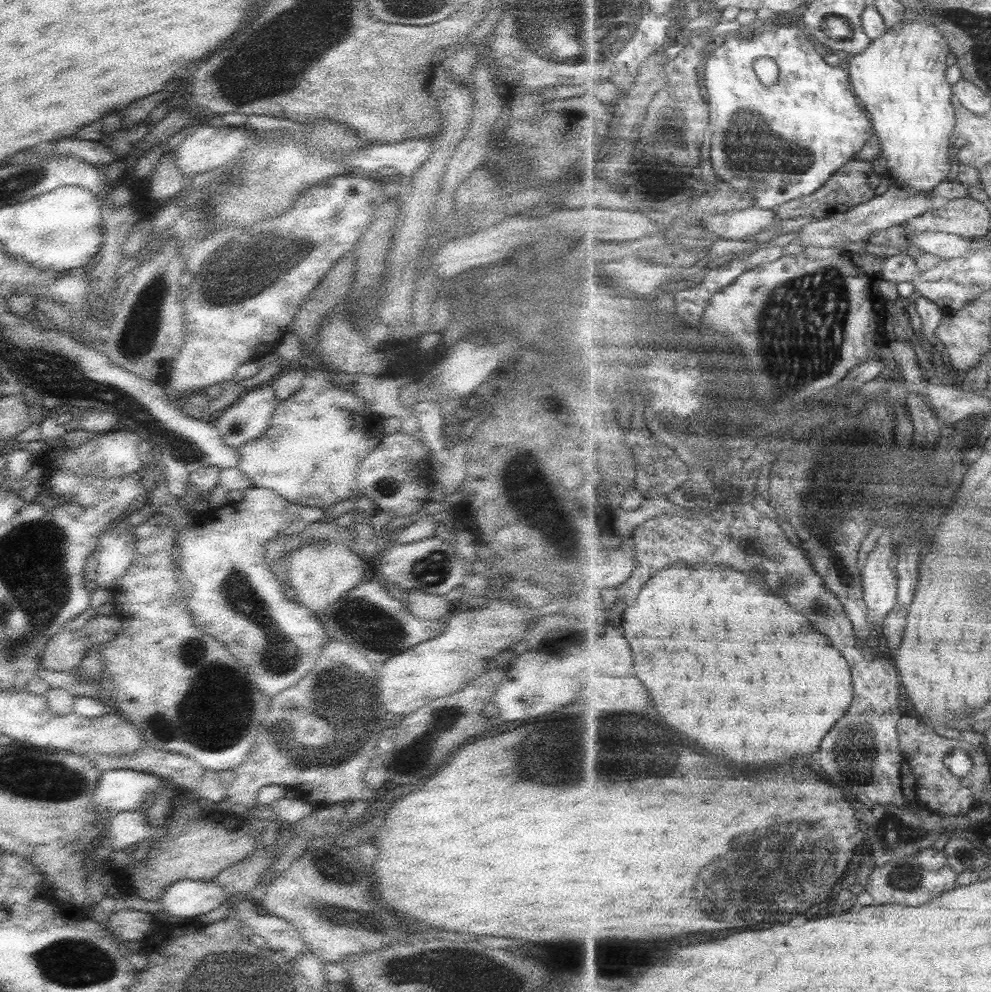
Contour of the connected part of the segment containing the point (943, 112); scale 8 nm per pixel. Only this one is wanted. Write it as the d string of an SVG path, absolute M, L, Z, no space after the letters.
M920 11L906 17L906 21L898 27L889 28L884 36L873 40L866 51L853 57L848 64L854 91L868 109L875 134L880 137L888 174L893 179L893 184L900 182L900 187L912 191L912 194L932 191L942 182L948 181L948 174L952 172L952 138L955 138L958 117L954 106L955 87L948 80L948 56L948 39L940 31L940 27L932 23L930 15L922 15Z

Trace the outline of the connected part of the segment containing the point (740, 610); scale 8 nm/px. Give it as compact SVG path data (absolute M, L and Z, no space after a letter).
M686 562L674 564L672 568L665 568L668 572L660 572L656 580L650 580L644 586L644 592L638 596L636 604L628 608L624 620L624 632L634 646L636 652L636 676L648 686L654 706L658 708L662 720L678 730L682 730L690 740L694 740L702 750L716 754L720 758L728 758L736 764L746 766L768 766L768 764L784 764L790 760L800 760L816 754L820 750L822 740L832 732L840 718L848 714L854 702L855 677L848 664L848 660L830 644L830 640L816 632L810 620L798 614L784 598L770 594L764 584L748 580L746 574L740 574L732 568L712 568L712 566L688 566Z

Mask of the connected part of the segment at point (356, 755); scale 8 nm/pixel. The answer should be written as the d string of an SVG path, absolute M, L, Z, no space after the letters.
M336 639L328 642L320 654L320 660L306 676L270 699L270 708L258 730L255 744L242 765L234 770L233 782L227 785L226 801L252 809L257 805L258 792L269 784L295 786L304 797L314 797L314 807L317 809L350 800L372 800L376 792L366 783L365 773L368 762L378 754L376 746L380 732L386 730L384 726L392 718L392 713L384 710L380 704L376 670L378 668L374 668L352 644Z

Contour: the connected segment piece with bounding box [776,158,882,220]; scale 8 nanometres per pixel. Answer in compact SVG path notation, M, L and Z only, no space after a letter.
M854 158L836 172L832 179L818 192L779 206L776 210L777 215L782 220L792 220L798 216L811 216L824 220L834 216L834 214L848 212L860 204L874 200L877 197L876 192L878 192L880 184L882 184L882 172L877 163Z

